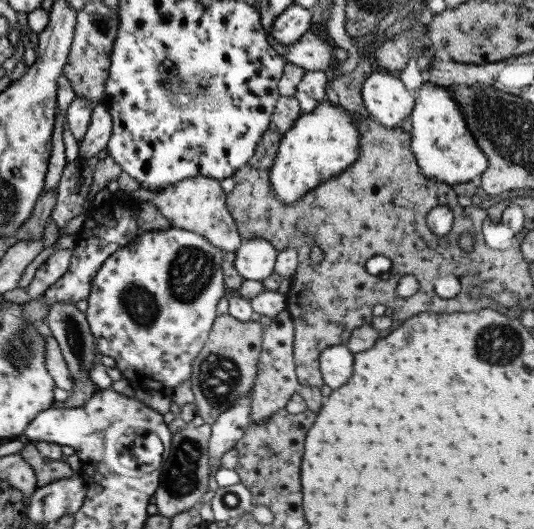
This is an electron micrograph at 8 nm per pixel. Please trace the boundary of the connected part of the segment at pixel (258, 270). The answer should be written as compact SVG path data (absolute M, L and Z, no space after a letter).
M262 237L243 240L235 252L235 267L245 280L262 281L275 272L278 250Z

